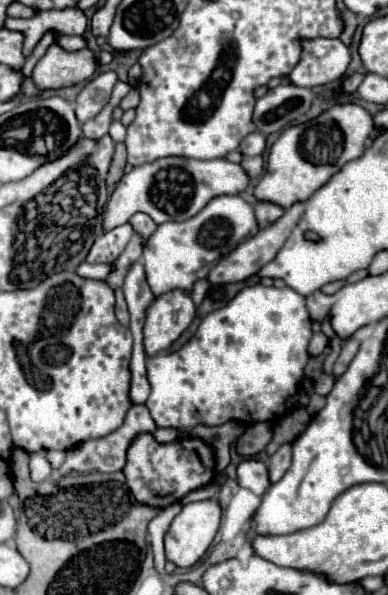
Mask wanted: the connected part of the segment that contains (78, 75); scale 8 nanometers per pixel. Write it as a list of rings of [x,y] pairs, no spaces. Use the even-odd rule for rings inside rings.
[[[53,43],[35,65],[31,77],[47,91],[87,81],[98,68],[98,57],[91,49],[69,53]]]

